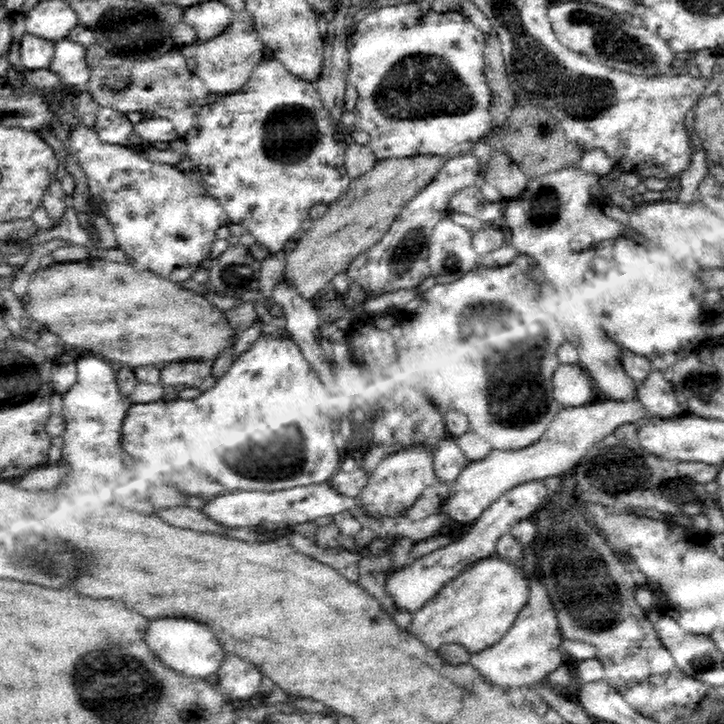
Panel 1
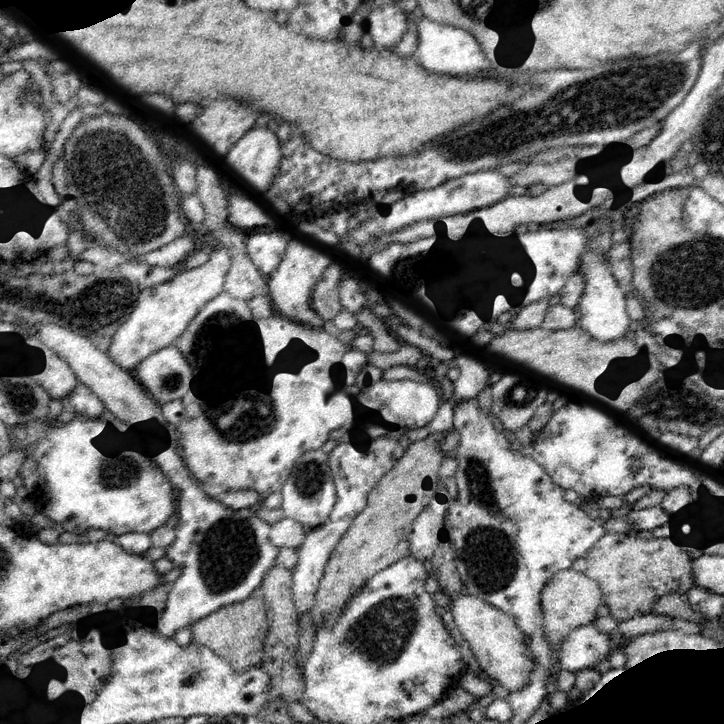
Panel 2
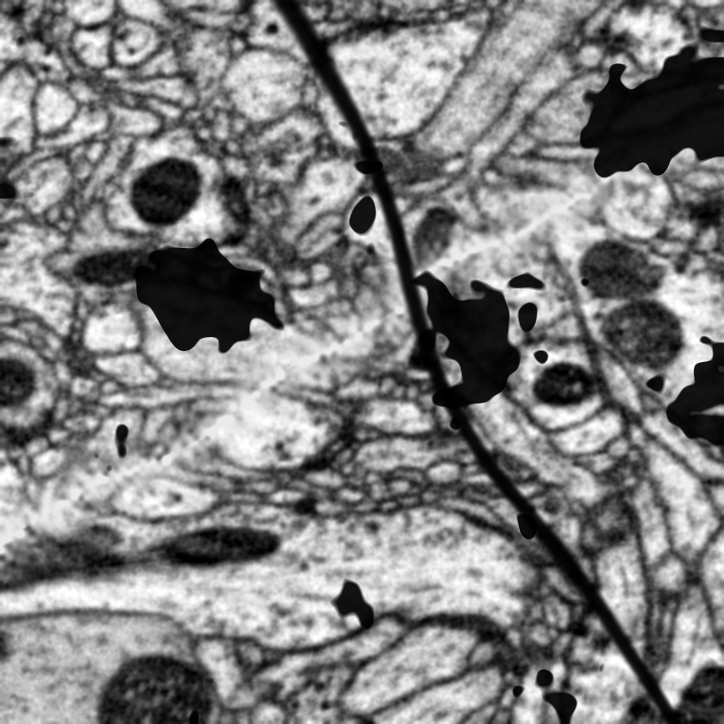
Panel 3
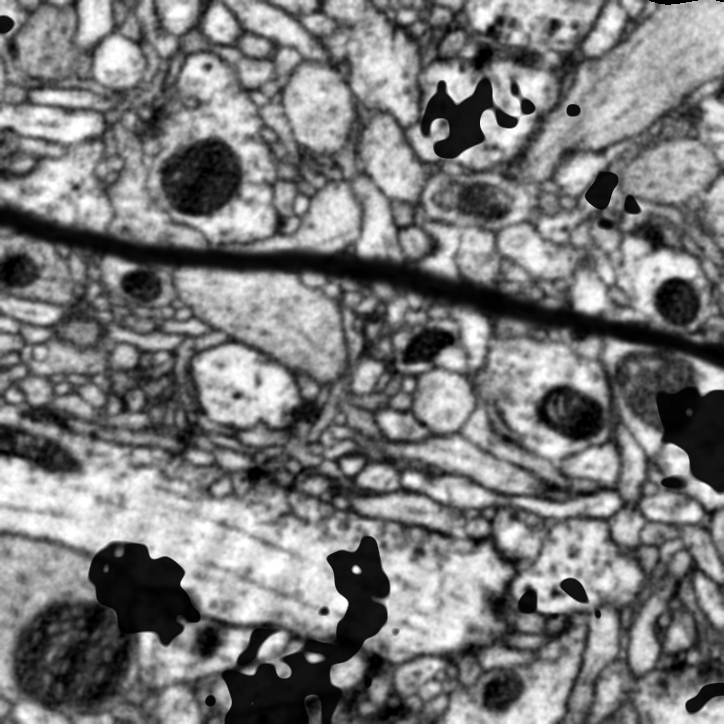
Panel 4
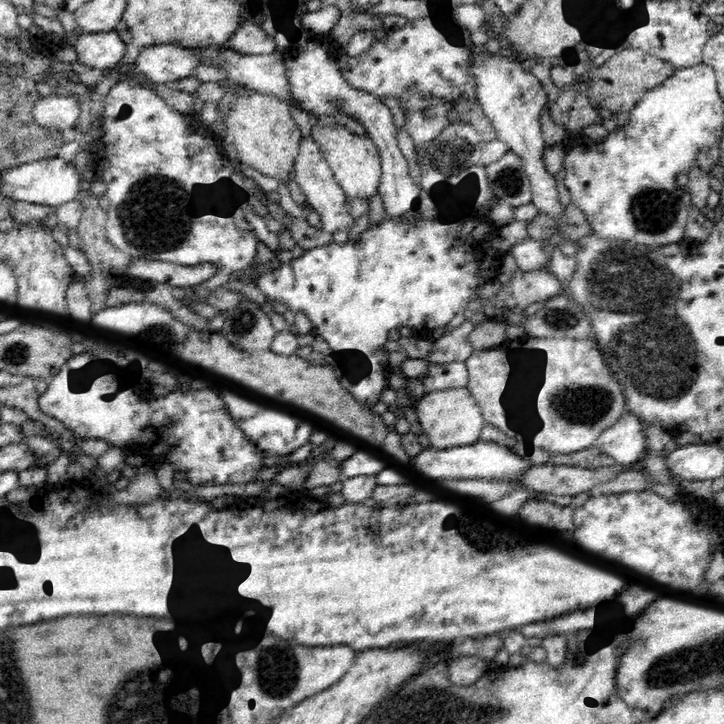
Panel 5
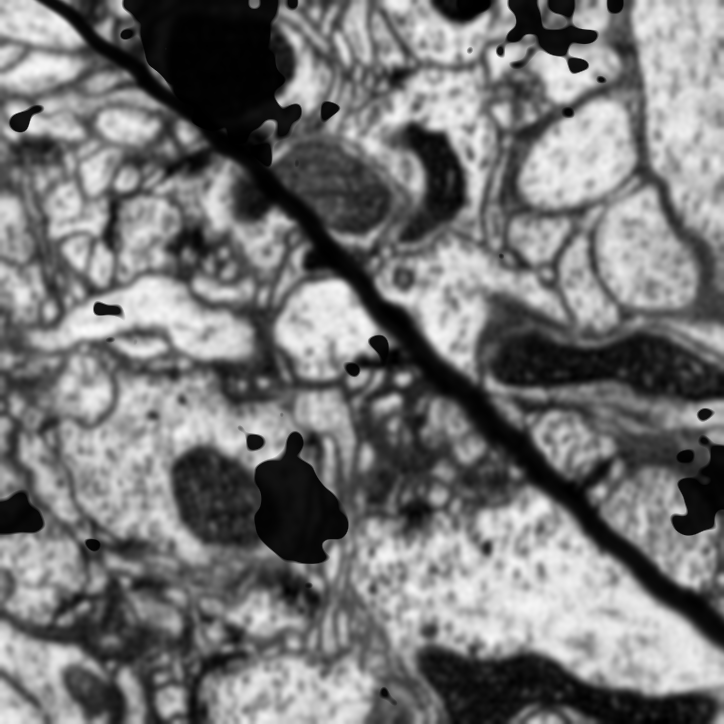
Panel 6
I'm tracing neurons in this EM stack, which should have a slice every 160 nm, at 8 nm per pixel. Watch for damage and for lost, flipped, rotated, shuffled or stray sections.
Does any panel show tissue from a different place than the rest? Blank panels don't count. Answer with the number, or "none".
6

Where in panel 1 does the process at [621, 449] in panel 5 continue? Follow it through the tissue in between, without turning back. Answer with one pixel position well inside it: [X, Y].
[575, 430]

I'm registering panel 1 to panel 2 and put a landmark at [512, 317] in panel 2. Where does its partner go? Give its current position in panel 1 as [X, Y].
[179, 391]

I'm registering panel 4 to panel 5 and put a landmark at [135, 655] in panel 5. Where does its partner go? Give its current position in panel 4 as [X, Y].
[65, 597]

